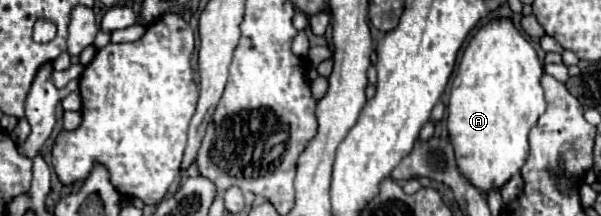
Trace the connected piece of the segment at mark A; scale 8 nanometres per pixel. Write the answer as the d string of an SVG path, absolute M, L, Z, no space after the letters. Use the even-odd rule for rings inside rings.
M508 17L482 25L464 49L450 89L446 123L460 171L464 171L464 175L482 191L488 191L494 185L502 187L524 165L524 159L528 157L528 131L546 111L540 85L542 73L544 71L538 53Z

